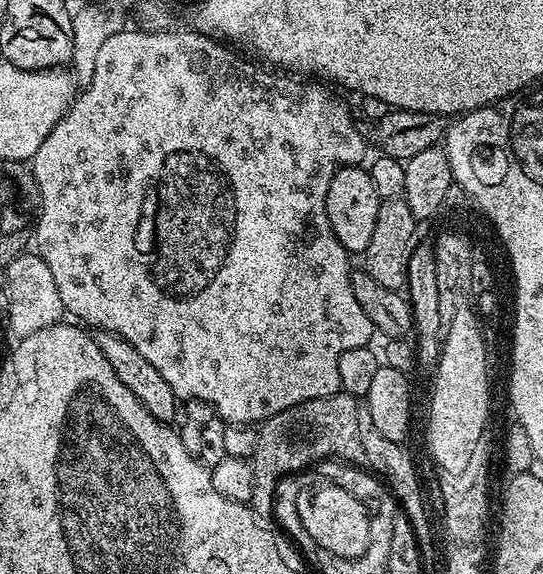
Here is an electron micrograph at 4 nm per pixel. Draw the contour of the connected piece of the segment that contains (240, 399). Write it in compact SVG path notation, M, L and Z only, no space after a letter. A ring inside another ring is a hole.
M119 29L112 37L108 37L108 41L104 41L100 54L96 56L96 69L92 69L92 81L77 92L74 102L62 115L61 121L54 126L52 133L48 133L48 137L44 137L44 145L40 145L40 149L32 160L32 170L35 181L38 183L36 194L41 199L36 216L36 226L32 231L32 239L34 243L35 241L38 242L38 246L36 246L37 255L43 258L45 264L48 265L49 272L52 273L53 280L56 281L56 290L60 293L60 299L65 310L70 315L71 313L74 314L75 320L83 319L83 321L78 321L85 324L87 328L111 331L124 337L124 341L128 341L128 345L132 345L132 349L137 349L155 369L160 369L160 377L164 377L164 381L168 381L168 385L172 385L172 393L177 395L179 400L199 399L205 403L211 403L218 410L218 416L225 419L227 424L258 425L272 418L276 413L280 413L285 407L294 407L309 399L339 394L342 391L340 385L340 353L348 353L348 349L367 346L371 342L370 335L375 334L374 327L368 321L364 309L360 309L356 296L352 294L352 285L350 284L351 256L342 248L340 241L336 241L336 233L332 233L332 225L328 225L326 207L328 185L332 185L332 177L343 165L361 164L362 158L366 155L366 144L368 143L356 129L355 116L350 115L349 109L330 92L333 90L329 86L319 85L314 81L303 81L301 78L291 77L286 73L275 73L257 62L254 62L255 64L249 63L248 60L233 55L229 51L231 48L225 42L210 39L206 35L189 29L181 30L140 31L131 29L131 31L126 31L126 29Z

